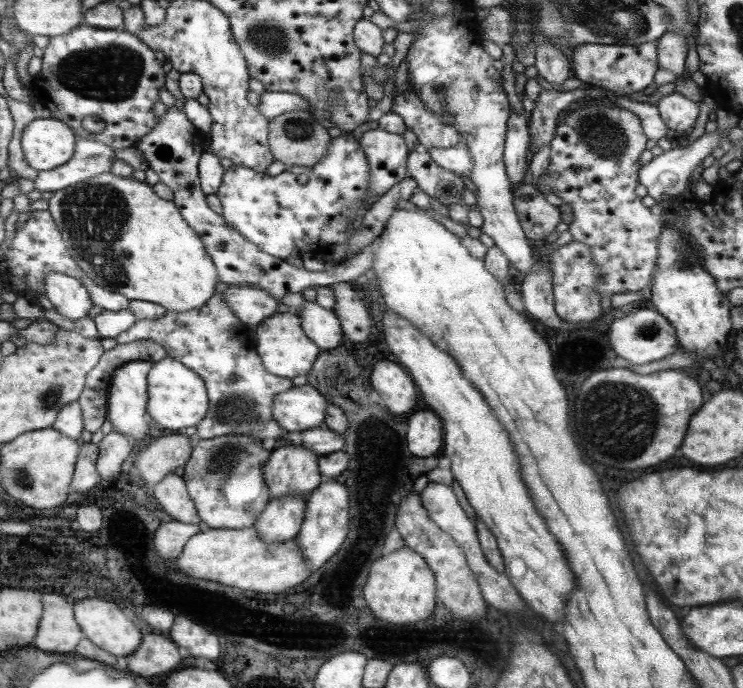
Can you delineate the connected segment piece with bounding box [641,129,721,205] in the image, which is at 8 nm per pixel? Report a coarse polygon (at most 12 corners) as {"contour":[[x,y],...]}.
{"contour":[[721,130],[673,146],[646,166],[641,184],[667,205],[713,150]]}

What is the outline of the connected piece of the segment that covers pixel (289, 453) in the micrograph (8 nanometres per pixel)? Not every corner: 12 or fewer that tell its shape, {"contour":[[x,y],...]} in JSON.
{"contour":[[274,449],[265,466],[272,498],[321,486],[317,453]]}

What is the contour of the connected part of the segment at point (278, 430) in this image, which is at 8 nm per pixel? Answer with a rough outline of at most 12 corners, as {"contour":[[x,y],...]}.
{"contour":[[224,294],[137,320],[118,345],[150,340],[206,381],[195,438],[286,434],[274,396],[294,387],[250,356]]}

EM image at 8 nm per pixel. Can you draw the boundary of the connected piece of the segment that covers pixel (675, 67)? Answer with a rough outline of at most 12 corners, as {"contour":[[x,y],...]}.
{"contour":[[670,30],[658,40],[660,67],[684,72],[688,38]]}

